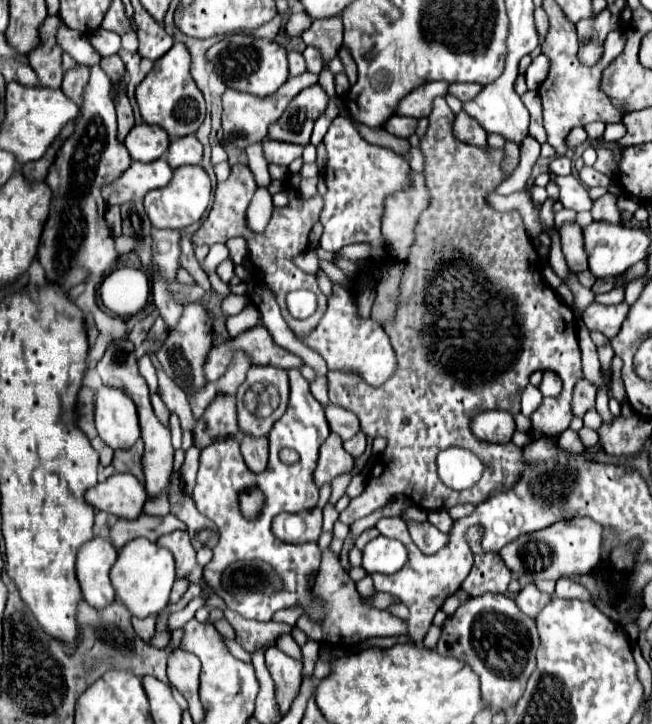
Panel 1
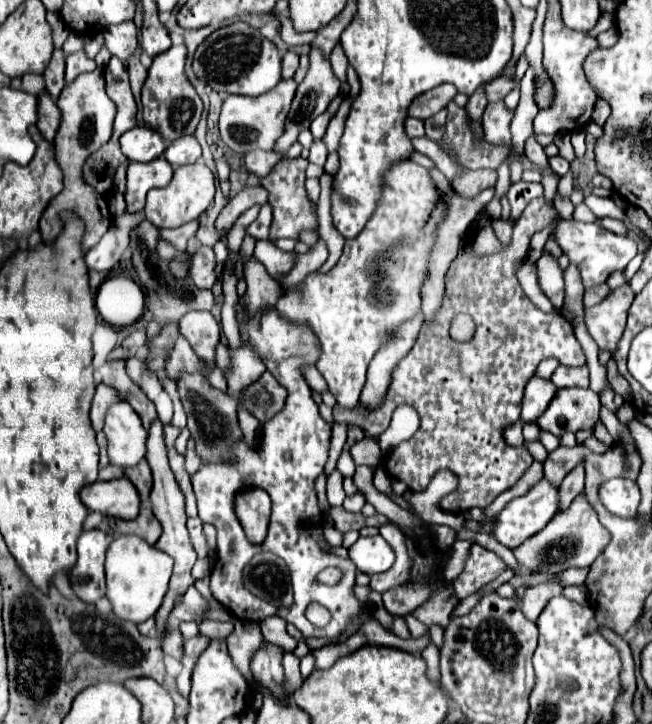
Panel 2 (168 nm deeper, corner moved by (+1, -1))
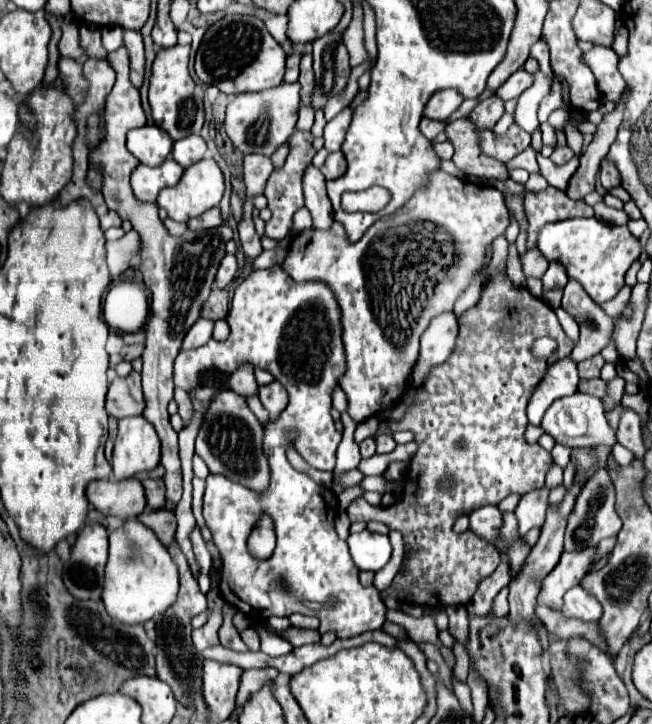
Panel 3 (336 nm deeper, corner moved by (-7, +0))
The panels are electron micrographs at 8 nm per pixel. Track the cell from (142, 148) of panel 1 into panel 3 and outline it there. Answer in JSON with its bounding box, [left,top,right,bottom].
[128,125,174,167]

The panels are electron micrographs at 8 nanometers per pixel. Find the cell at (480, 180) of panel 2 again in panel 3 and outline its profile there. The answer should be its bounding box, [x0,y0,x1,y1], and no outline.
[446,119,508,179]

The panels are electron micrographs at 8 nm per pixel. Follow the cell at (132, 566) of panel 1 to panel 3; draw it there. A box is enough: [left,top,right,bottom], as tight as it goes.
[102,517,178,625]

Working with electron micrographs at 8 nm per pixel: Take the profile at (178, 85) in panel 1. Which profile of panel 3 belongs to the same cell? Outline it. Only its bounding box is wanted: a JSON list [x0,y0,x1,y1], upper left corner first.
[150,45,204,141]

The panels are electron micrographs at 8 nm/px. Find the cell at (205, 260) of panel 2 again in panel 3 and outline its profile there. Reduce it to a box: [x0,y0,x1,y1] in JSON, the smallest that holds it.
[216,255,238,289]

